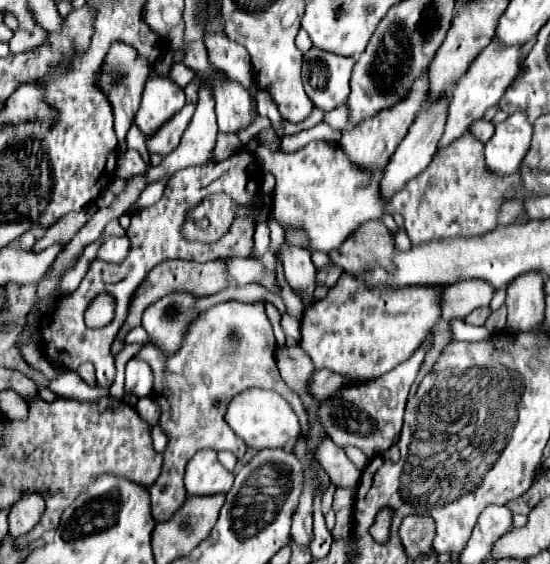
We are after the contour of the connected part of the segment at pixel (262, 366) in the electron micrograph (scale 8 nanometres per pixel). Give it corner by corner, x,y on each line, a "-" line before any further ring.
226,301
212,309
208,309
188,333
182,349
166,357
154,345
144,345
136,359
142,359
150,365
154,377
154,401
160,407
158,425
168,437
168,445
164,449
164,465
158,481
148,485
150,489
150,505
152,515
156,521
166,521
172,517
186,501
188,493
184,489
184,467
190,457
200,449
214,449
214,451
230,451
238,459
246,453
246,443
226,425
224,413
226,405
232,401
234,395
246,391
248,387
260,387
276,391
278,395
286,397
290,407
298,413
304,431
308,429
306,413
302,409
302,401
298,395
288,389
282,381
274,357
276,339
272,333
270,319
264,313
264,303
240,303
240,301

